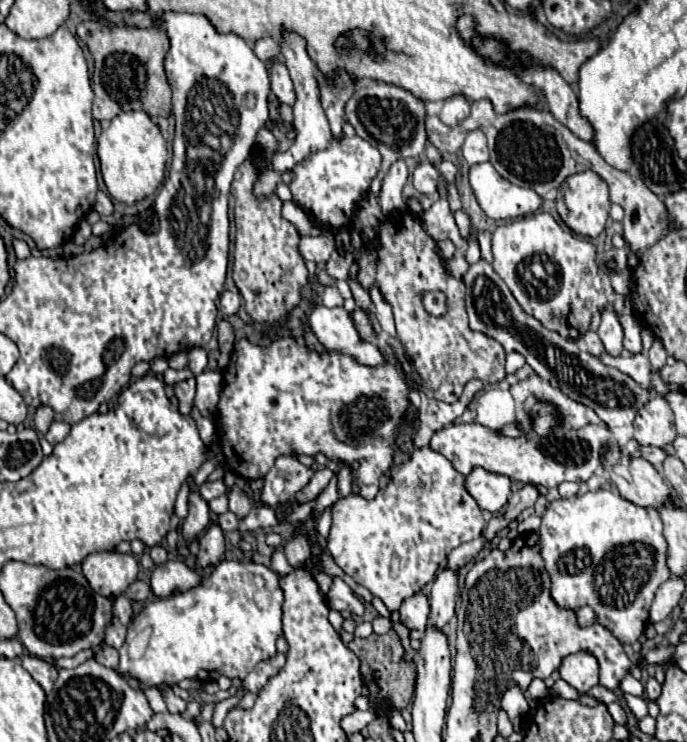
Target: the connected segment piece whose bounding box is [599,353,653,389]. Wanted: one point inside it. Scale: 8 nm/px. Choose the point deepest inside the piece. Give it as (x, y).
(637, 366)

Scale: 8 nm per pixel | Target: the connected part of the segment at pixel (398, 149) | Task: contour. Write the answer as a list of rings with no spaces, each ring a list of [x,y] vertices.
[[[361,83],[357,87],[357,93],[351,95],[351,99],[345,105],[345,119],[355,127],[359,137],[371,141],[371,145],[375,145],[381,151],[383,167],[379,171],[379,177],[383,177],[397,159],[419,157],[425,151],[425,103],[397,85]]]

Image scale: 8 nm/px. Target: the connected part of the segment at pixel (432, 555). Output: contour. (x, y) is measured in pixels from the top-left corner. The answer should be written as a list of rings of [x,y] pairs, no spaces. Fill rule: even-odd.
[[[429,447],[413,451],[413,455],[401,463],[393,465],[389,485],[379,489],[379,493],[369,501],[359,493],[351,493],[339,499],[333,507],[333,525],[327,537],[327,549],[333,561],[349,575],[357,585],[367,587],[375,597],[379,597],[389,611],[401,607],[403,599],[421,591],[425,583],[433,581],[437,571],[445,567],[447,555],[461,543],[473,541],[483,533],[485,519],[475,503],[475,499],[465,489],[465,477],[453,469],[453,465]]]

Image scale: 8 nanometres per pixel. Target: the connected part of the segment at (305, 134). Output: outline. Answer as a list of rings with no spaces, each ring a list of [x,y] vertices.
[[[283,31],[281,37],[277,39],[277,43],[281,47],[281,55],[291,73],[295,95],[297,95],[295,105],[293,105],[293,125],[297,131],[295,143],[285,153],[275,153],[273,161],[271,161],[273,169],[285,171],[285,169],[293,169],[295,165],[299,165],[299,161],[303,161],[303,157],[307,157],[307,153],[315,153],[315,149],[327,149],[327,145],[331,145],[331,131],[329,131],[329,121],[325,117],[325,111],[321,107],[319,83],[317,83],[319,71],[307,53],[307,41],[303,41],[303,37],[299,37],[297,33]]]

